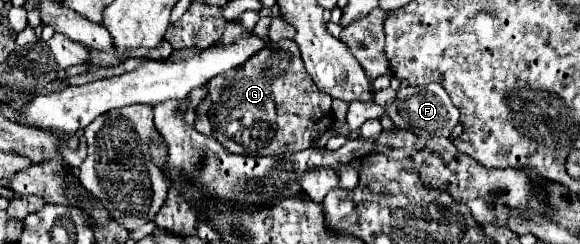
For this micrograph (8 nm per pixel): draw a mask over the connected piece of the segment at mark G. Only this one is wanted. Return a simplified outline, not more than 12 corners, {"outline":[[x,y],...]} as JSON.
{"outline":[[293,39],[205,87],[229,153],[313,147],[335,123]]}

